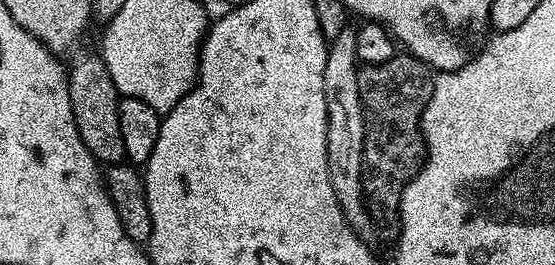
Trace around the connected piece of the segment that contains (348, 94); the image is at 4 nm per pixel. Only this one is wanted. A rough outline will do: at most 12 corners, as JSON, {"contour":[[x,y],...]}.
{"contour":[[356,31],[328,45],[327,170],[362,240],[373,220],[361,188],[365,111]]}

